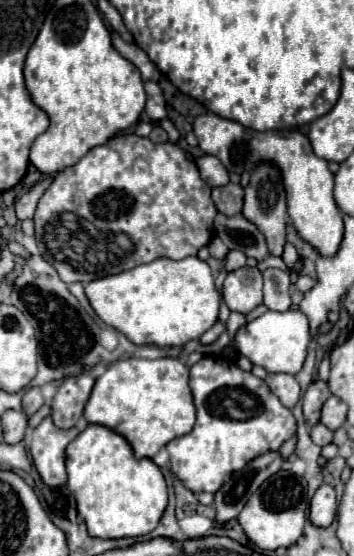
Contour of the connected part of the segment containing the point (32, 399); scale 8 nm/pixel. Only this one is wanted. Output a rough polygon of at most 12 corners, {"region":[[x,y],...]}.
{"region":[[32,387],[22,397],[22,411],[34,415],[44,399],[40,387]]}

